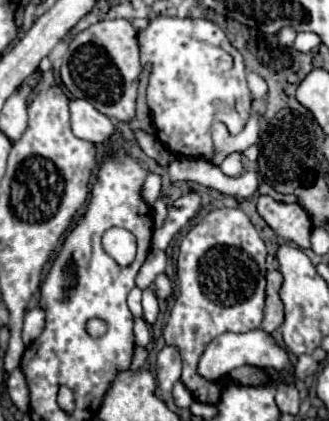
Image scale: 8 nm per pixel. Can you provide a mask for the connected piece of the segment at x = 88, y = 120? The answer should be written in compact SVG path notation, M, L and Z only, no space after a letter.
M70 100L70 116L72 116L72 130L78 138L104 146L112 142L116 126L108 116L100 114L90 102Z

